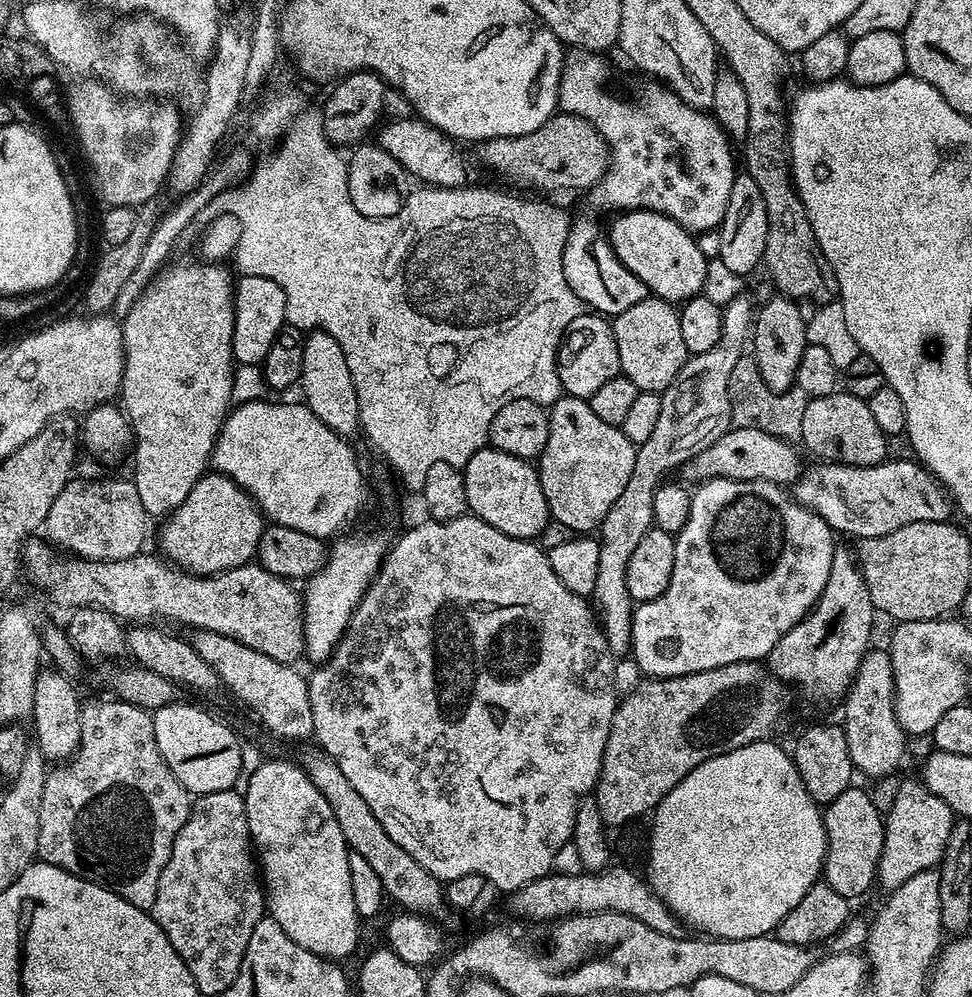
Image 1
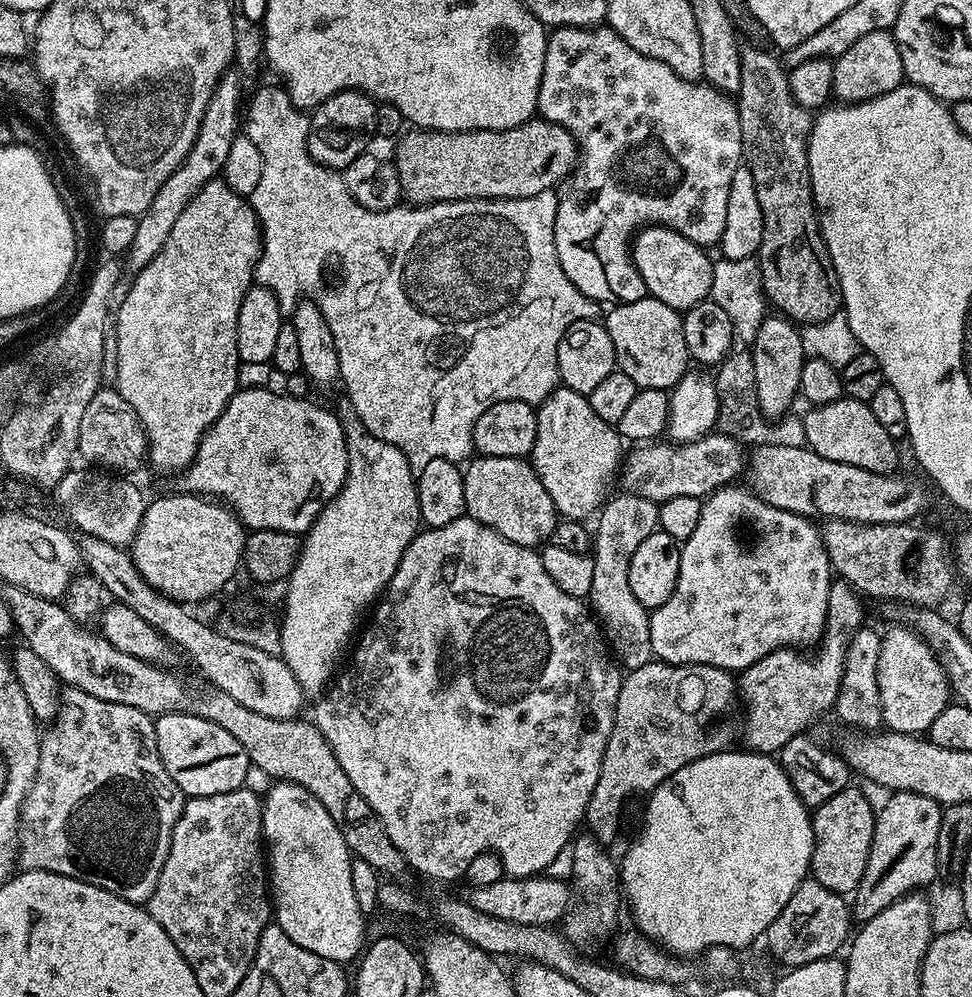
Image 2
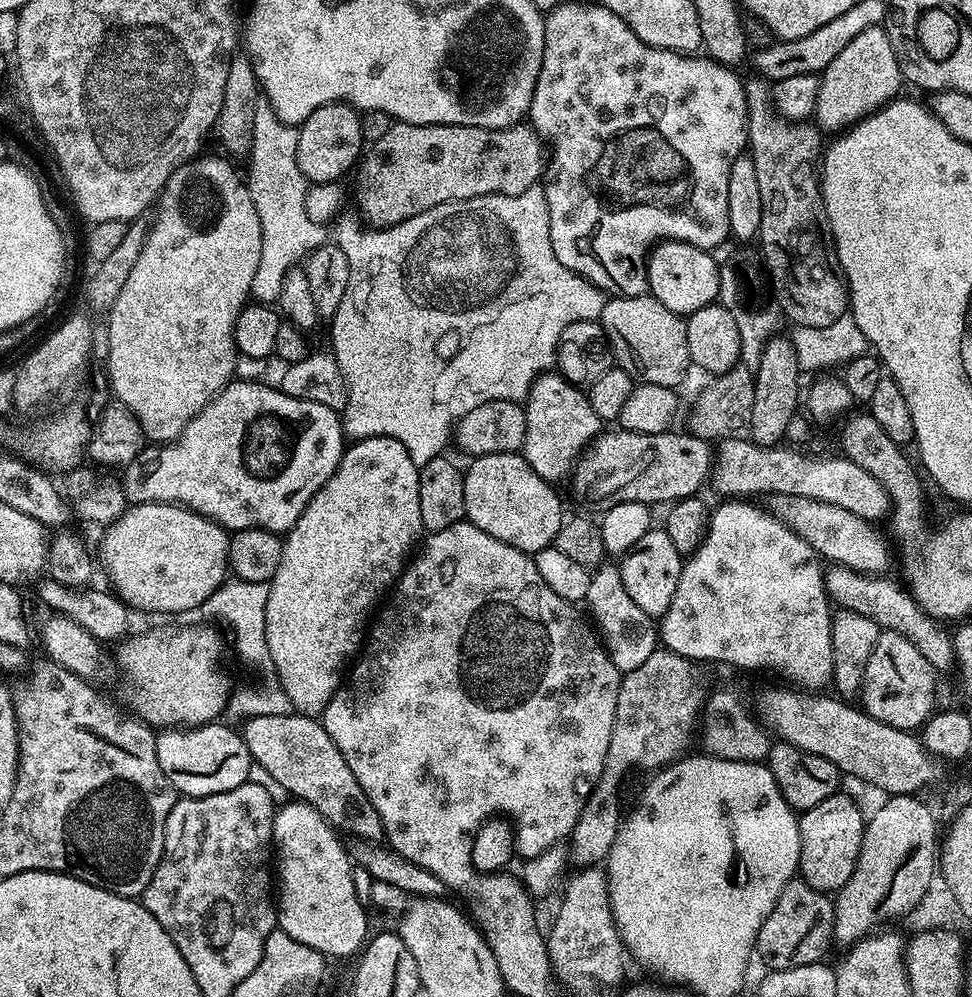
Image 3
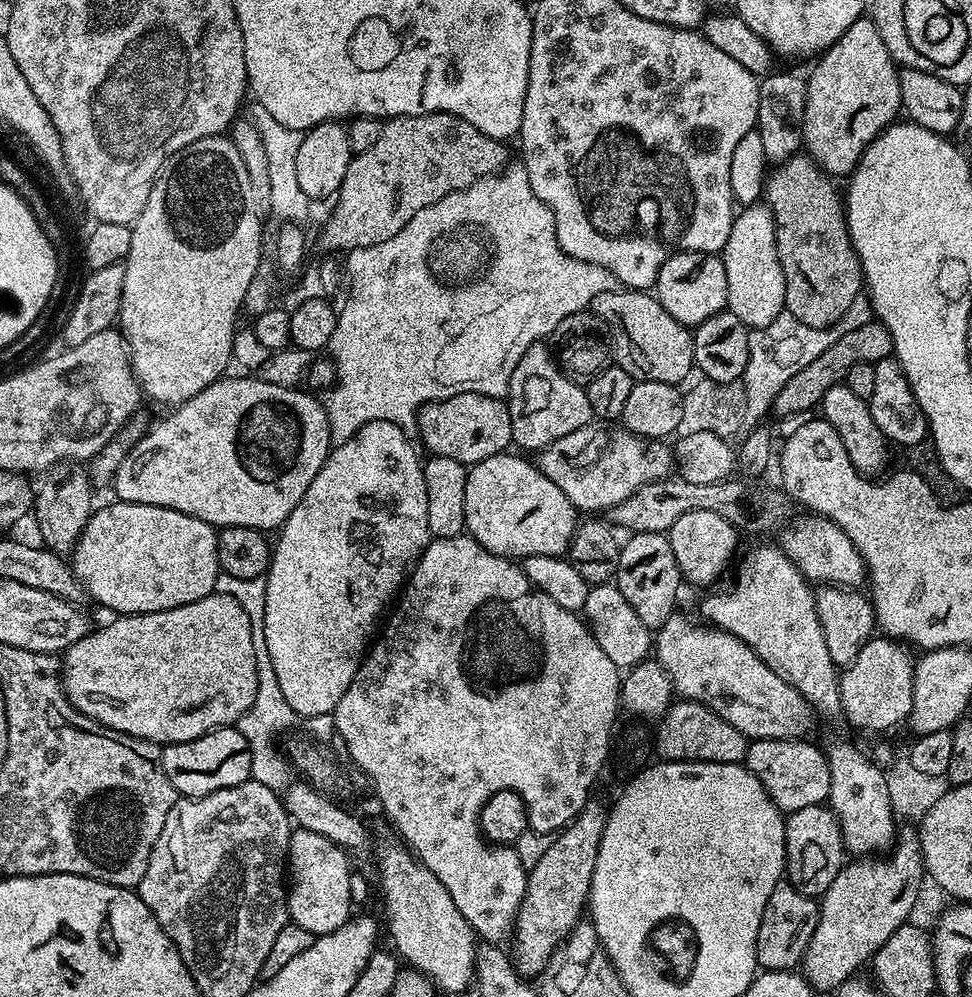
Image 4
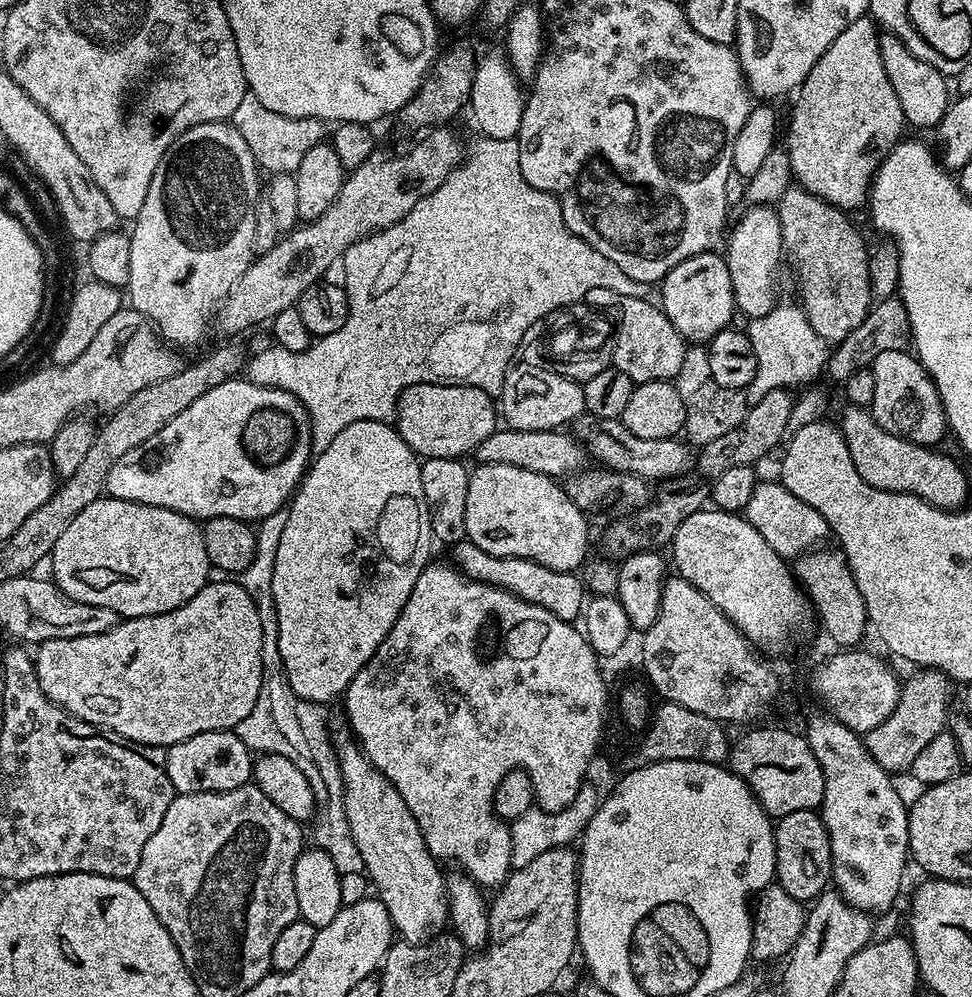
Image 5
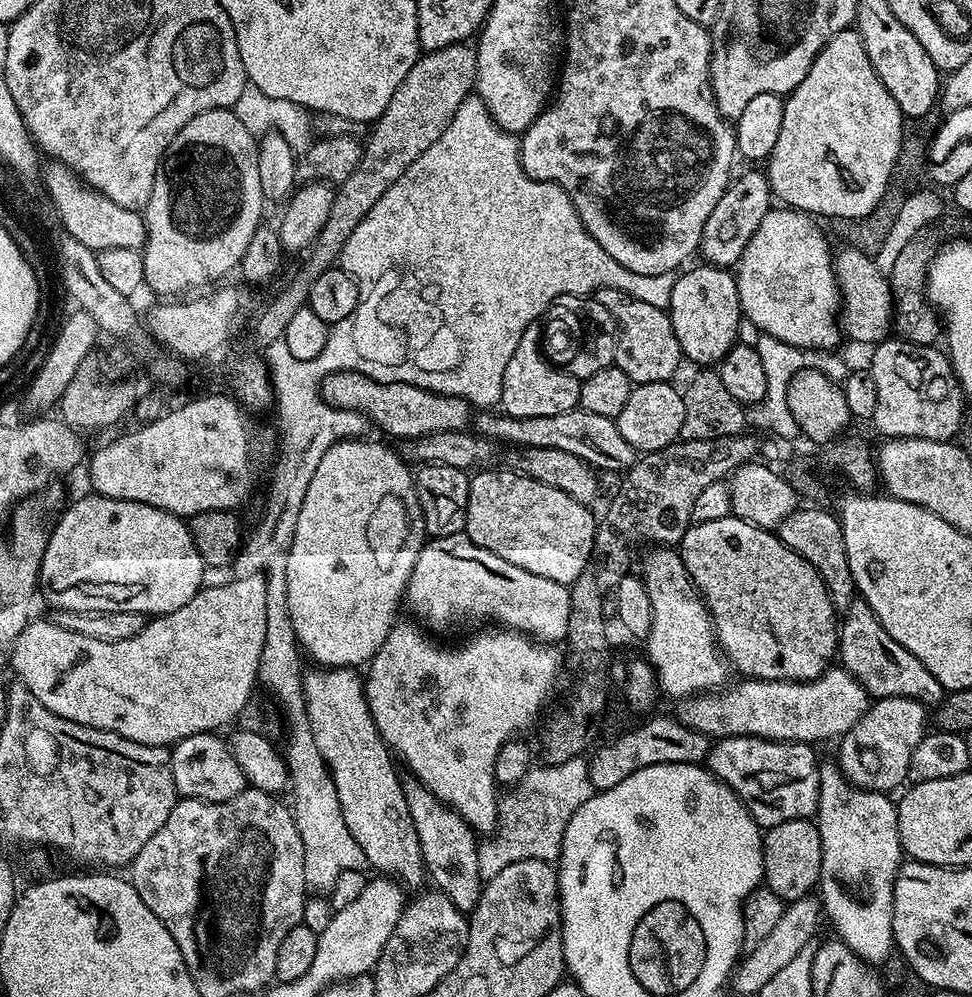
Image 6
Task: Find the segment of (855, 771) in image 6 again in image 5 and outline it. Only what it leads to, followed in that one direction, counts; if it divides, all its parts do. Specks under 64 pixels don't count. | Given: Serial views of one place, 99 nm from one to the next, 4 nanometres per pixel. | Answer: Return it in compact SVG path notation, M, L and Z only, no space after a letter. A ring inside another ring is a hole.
M934 668L913 672L916 673L908 681L903 681L900 697L890 716L862 736L868 753L878 762L878 766L882 766L890 774L907 773L914 758L918 758L918 753L932 739L938 738L940 732L945 731L950 715L948 695L951 694L953 685L948 677Z

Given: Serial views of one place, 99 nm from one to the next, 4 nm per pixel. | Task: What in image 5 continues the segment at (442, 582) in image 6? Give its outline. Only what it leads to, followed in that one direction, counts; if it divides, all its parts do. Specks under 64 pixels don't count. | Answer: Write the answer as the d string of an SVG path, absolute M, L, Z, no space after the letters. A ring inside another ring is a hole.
M467 542L455 545L454 552L456 552L455 567L469 580L480 580L483 584L492 584L495 588L512 592L526 602L550 610L550 614L558 618L569 622L575 621L585 607L584 590L586 592L586 588L579 575L550 570L533 560L523 560L513 556L491 556L486 554L486 550Z

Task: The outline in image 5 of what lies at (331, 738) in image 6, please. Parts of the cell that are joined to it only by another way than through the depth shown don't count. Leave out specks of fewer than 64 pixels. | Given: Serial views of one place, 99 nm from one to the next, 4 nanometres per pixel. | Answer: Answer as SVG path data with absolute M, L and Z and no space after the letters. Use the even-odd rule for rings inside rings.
M341 726L334 737L334 753L344 783L344 810L342 819L346 831L362 854L364 872L392 919L393 929L405 941L420 942L424 931L448 920L446 878L440 874L441 865L426 846L422 830L410 814L402 794L381 772L372 766L359 743Z

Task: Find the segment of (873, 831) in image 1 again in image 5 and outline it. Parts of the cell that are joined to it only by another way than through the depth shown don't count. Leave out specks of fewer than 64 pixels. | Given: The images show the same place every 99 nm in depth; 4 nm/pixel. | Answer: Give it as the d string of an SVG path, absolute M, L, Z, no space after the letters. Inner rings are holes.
M807 808L794 810L794 814L786 814L775 821L776 833L776 875L775 879L790 894L801 902L815 901L829 887L832 878L832 855L830 854L830 838L826 834L826 826L822 822L819 811Z

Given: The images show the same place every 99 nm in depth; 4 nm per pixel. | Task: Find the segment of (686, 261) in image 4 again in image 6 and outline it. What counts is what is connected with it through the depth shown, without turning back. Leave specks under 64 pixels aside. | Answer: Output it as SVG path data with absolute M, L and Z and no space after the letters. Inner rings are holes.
M703 262L697 265L697 268L689 267L684 270L689 272L681 271L676 276L670 306L666 311L672 319L681 353L700 364L696 366L716 366L738 342L739 336L736 335L742 325L738 286L735 275L729 269Z

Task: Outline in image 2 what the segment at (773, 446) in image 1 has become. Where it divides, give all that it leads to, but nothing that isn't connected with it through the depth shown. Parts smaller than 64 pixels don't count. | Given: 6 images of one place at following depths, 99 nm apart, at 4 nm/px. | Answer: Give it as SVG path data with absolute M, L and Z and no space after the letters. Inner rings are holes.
M709 434L688 443L648 442L633 448L636 449L629 456L627 453L622 464L623 487L655 502L687 496L707 497L729 487L735 481L732 479L746 468L746 452L740 441L723 434Z

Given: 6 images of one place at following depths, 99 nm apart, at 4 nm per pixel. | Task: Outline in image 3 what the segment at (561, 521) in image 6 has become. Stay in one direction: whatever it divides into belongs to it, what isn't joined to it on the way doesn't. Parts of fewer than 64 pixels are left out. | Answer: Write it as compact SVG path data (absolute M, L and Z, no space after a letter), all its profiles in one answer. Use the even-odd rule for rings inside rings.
M514 452L478 456L464 472L466 510L469 524L486 530L494 538L514 546L520 552L535 554L555 541L566 519L560 496L553 485Z

